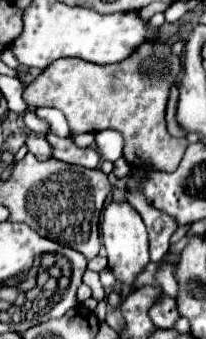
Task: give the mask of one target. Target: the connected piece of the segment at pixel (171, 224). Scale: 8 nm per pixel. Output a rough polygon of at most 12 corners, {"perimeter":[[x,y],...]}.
{"perimeter":[[141,189],[127,191],[149,233],[151,261],[169,251],[177,229],[169,215],[153,209]]}

